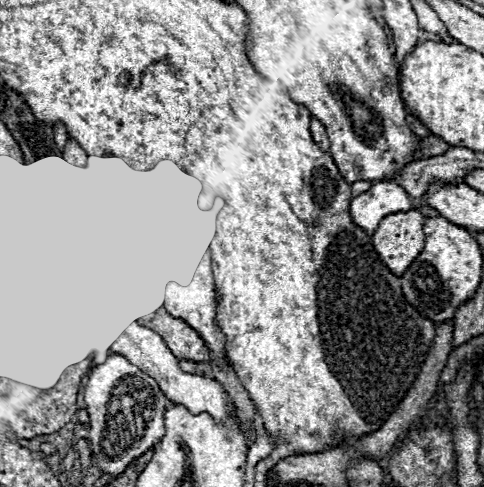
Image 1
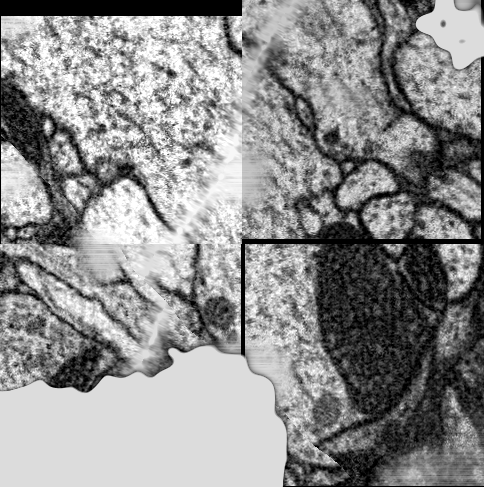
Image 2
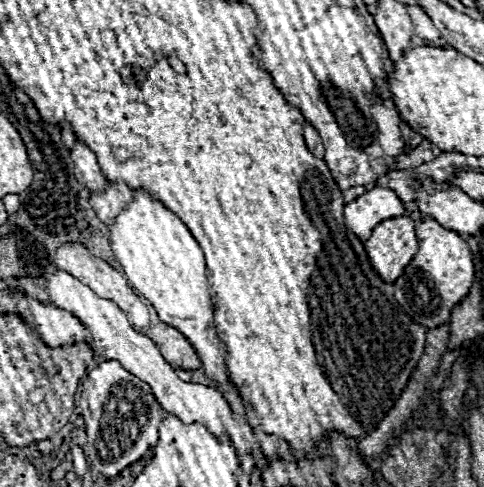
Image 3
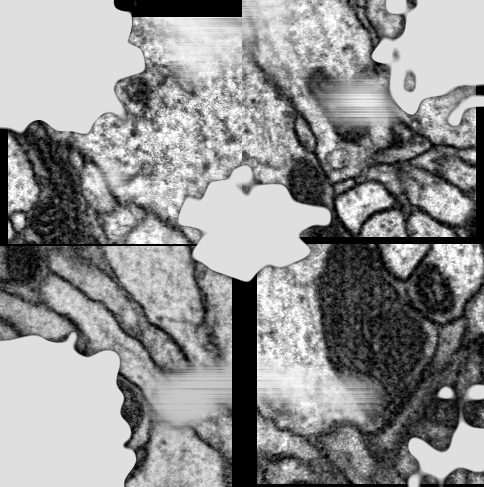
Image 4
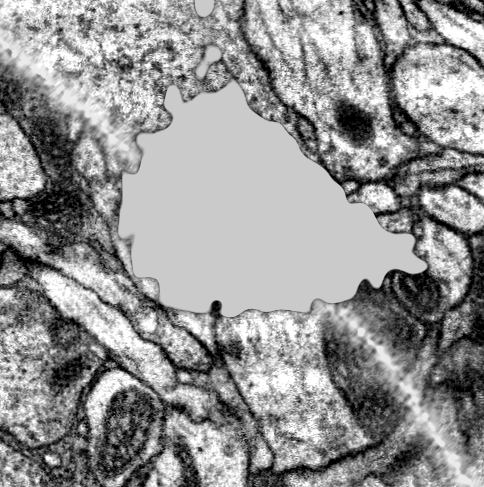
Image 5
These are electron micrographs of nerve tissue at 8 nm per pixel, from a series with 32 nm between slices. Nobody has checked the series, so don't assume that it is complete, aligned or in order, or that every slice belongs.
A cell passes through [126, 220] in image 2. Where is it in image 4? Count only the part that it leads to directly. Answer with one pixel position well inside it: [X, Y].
[154, 265]

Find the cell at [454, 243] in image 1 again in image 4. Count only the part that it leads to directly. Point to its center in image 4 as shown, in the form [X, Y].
[454, 269]

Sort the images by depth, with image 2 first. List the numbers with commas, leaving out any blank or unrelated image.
2, 5, 1, 3, 4

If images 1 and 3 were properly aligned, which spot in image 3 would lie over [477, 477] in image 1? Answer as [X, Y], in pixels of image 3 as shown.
[471, 483]

